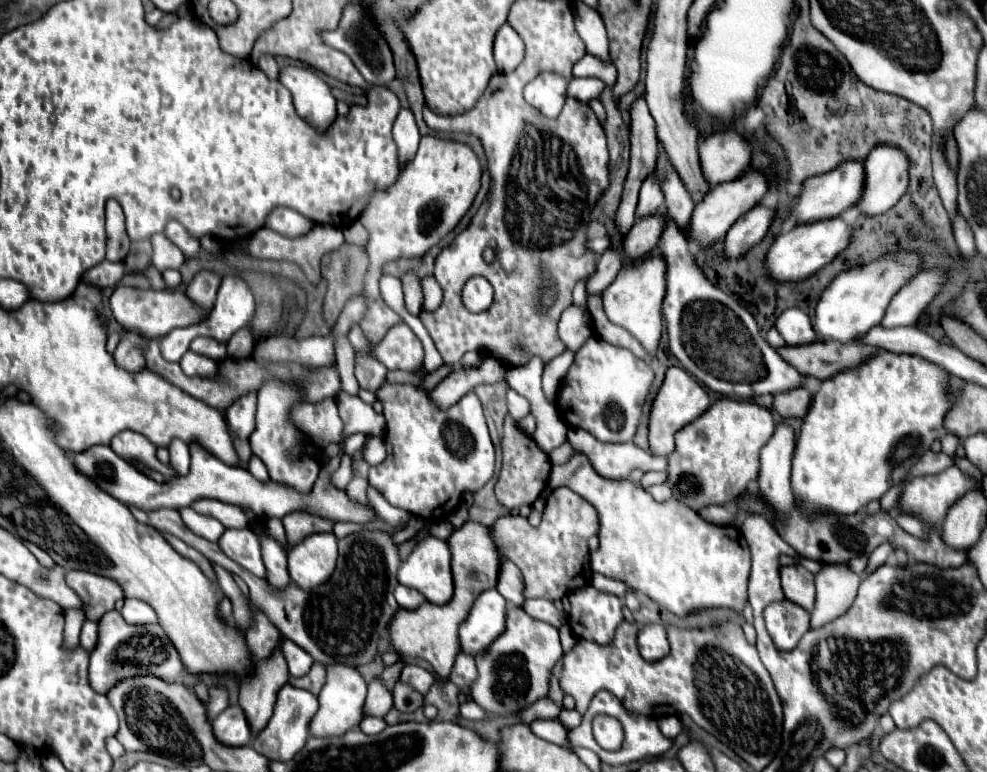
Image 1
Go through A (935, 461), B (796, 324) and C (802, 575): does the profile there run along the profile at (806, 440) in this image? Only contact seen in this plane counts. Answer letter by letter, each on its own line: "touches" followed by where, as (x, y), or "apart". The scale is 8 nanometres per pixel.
A: touches (917, 462)
B: apart
C: apart

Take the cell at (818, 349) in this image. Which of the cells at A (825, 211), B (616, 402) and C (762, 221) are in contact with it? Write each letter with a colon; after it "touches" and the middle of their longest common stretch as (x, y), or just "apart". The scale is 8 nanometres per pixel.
A: apart
B: apart
C: apart

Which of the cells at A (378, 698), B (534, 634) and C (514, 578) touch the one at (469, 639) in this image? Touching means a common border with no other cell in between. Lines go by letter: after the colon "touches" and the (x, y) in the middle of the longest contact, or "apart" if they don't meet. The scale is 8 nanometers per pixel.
A: apart
B: touches (498, 635)
C: touches (502, 596)

